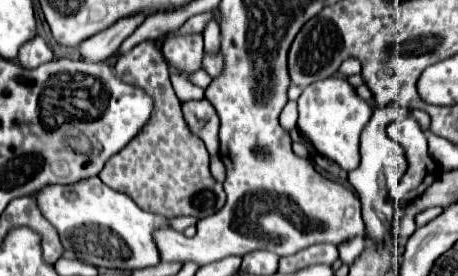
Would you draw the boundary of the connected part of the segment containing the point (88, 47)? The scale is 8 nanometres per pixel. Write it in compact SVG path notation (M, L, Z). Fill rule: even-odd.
M129 16L123 18L119 22L115 22L113 26L109 26L107 30L83 40L83 44L79 46L81 58L83 60L93 60L93 62L105 62L113 52L117 52L117 48L121 46L121 42L145 20L145 16Z

